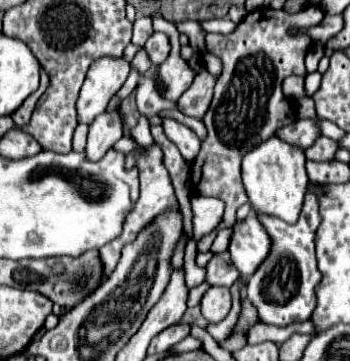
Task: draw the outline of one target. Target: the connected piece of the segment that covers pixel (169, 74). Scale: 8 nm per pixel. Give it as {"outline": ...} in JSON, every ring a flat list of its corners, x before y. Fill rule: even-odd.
{"outline":[[163,18,152,19,152,25,154,31,163,31,170,38,171,51,164,64,160,64,158,86,162,86,162,98,176,102,188,90,196,73,181,57,180,33,176,26]]}

